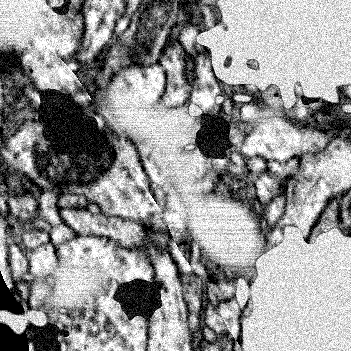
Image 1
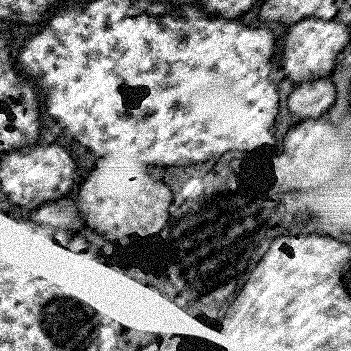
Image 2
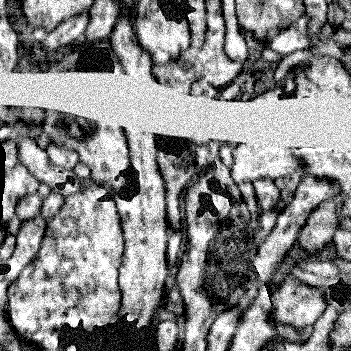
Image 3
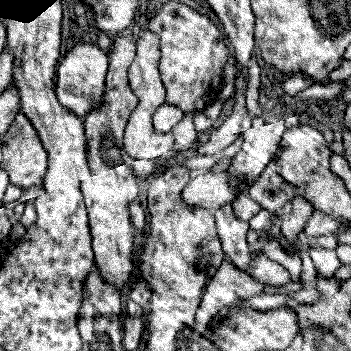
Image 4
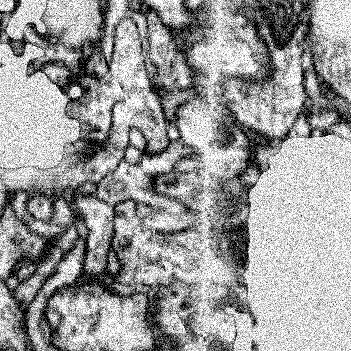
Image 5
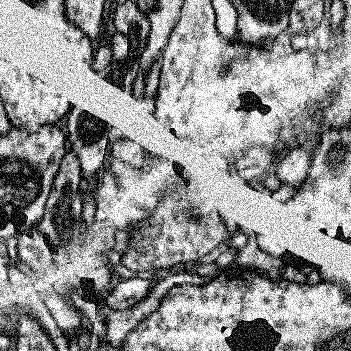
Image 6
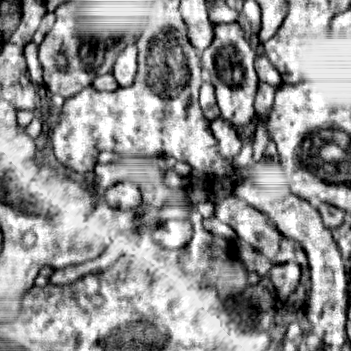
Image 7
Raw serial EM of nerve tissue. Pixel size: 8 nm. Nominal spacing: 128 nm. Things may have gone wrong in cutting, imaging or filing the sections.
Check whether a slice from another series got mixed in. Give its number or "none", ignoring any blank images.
2

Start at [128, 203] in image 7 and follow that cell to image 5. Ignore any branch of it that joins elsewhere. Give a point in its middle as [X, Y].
[97, 215]

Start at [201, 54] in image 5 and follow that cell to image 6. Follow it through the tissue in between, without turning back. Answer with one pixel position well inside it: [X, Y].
[102, 58]

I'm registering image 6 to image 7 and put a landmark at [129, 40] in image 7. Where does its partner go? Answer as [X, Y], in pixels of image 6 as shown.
[236, 0]

